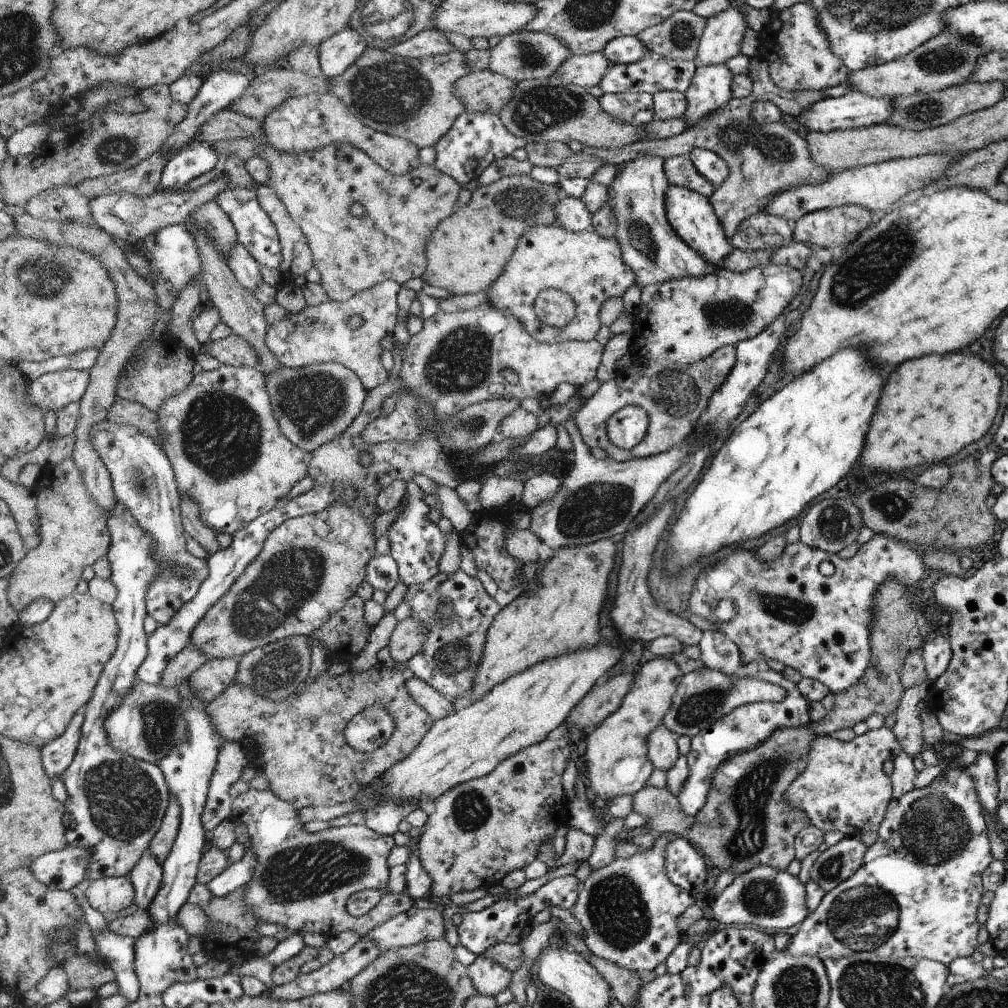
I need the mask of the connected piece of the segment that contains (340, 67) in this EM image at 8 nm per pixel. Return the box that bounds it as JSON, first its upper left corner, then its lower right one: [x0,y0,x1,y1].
[319,27,368,77]

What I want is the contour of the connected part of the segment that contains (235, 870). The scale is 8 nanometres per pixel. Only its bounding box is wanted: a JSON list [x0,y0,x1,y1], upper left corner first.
[205,847,257,897]

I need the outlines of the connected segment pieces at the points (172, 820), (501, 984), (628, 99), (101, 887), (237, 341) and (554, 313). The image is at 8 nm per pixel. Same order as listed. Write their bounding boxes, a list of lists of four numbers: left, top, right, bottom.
[[149,791,181,864],[469,955,513,997],[598,93,655,127],[86,877,136,921],[205,332,259,367],[534,289,576,329]]

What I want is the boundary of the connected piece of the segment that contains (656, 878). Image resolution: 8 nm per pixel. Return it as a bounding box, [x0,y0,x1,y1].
[571,833,697,972]

